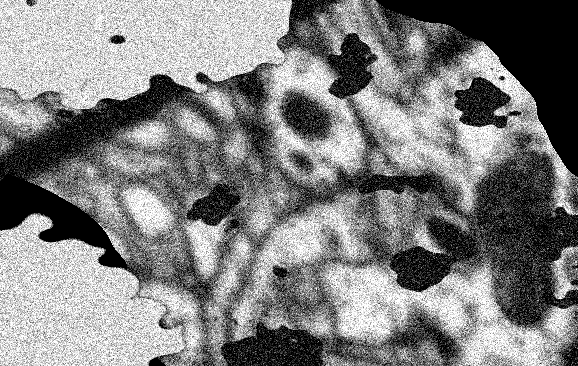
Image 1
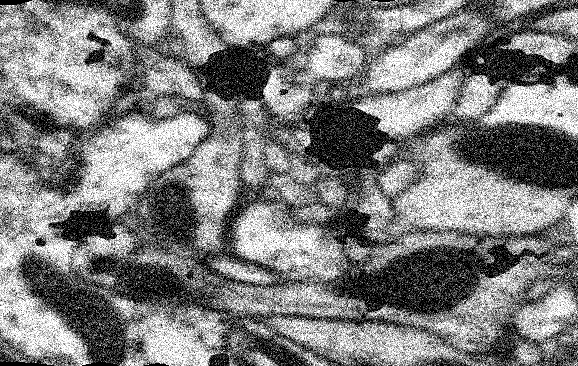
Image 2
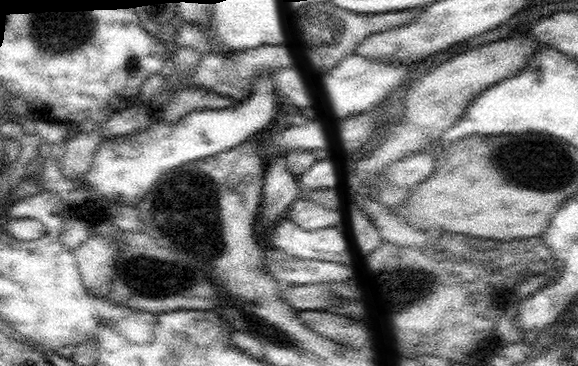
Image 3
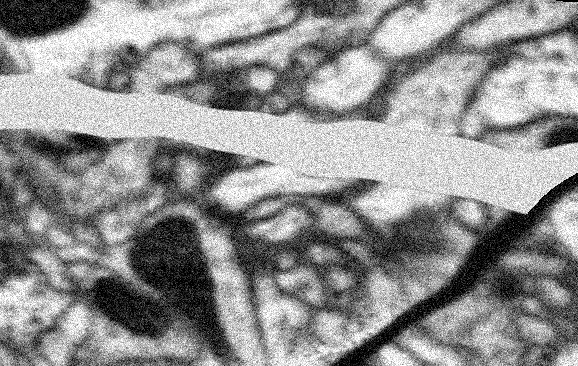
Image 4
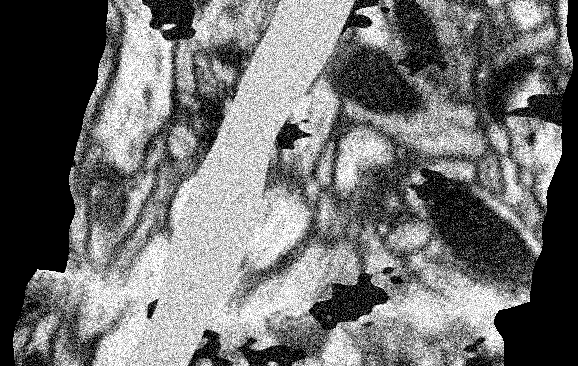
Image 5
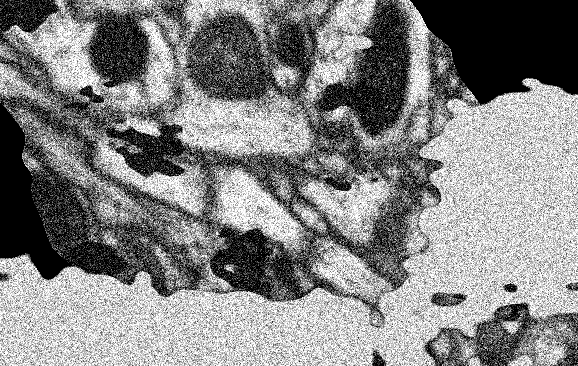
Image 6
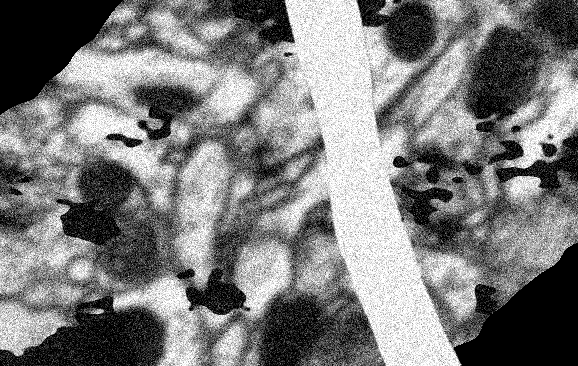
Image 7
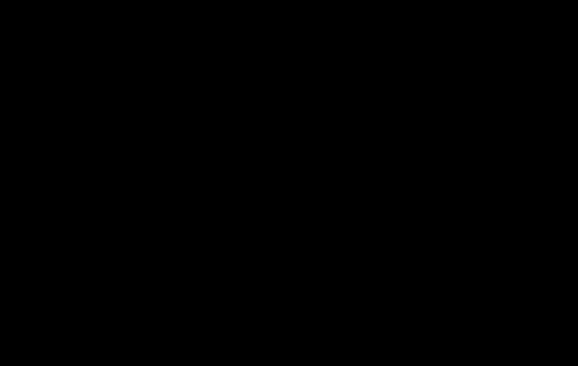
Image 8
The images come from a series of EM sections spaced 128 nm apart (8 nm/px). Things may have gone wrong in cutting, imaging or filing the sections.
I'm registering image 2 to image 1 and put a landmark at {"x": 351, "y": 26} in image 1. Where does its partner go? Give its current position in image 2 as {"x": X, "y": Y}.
{"x": 327, "y": 333}

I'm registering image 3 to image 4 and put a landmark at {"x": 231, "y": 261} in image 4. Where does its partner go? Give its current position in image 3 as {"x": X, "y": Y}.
{"x": 248, "y": 217}

